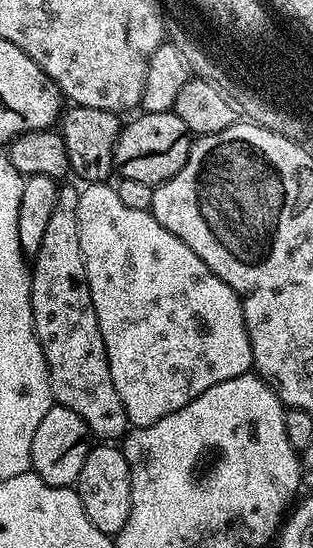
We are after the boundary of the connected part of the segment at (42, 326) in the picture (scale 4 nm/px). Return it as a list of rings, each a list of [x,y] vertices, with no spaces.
[[[59,188],[56,211],[52,211],[52,219],[48,219],[44,243],[40,243],[40,251],[33,258],[30,271],[32,319],[50,372],[51,398],[68,407],[68,411],[76,411],[95,438],[118,439],[127,432],[128,422],[124,403],[120,403],[120,395],[116,395],[112,383],[112,371],[108,367],[108,355],[80,251],[80,231],[76,231],[78,194],[77,188]]]

